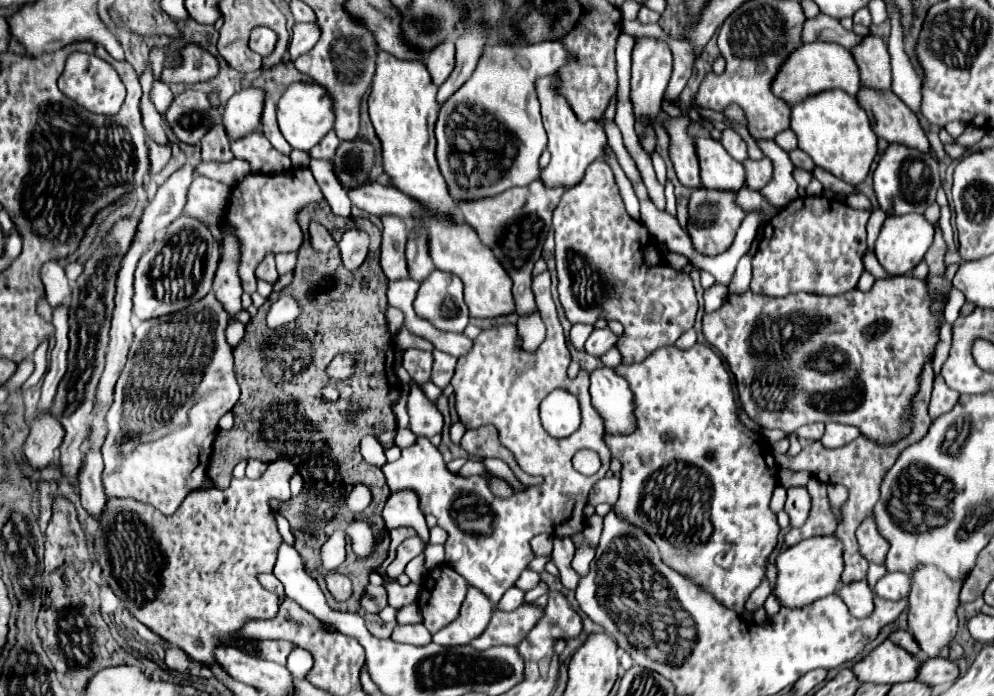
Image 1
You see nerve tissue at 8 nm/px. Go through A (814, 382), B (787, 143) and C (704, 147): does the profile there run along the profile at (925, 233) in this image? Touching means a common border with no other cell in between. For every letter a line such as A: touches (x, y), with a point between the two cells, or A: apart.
A: touches (899, 274)
B: apart
C: apart

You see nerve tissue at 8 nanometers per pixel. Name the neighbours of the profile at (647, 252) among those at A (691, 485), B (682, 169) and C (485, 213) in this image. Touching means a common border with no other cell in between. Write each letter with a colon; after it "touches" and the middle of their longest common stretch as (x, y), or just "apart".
A: touches (648, 355)
B: apart
C: touches (555, 208)

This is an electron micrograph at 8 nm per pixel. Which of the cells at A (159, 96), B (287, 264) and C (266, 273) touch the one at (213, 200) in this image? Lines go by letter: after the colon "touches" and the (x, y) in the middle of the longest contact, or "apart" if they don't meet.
A: apart
B: apart
C: apart

